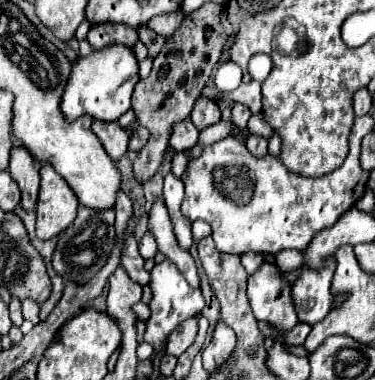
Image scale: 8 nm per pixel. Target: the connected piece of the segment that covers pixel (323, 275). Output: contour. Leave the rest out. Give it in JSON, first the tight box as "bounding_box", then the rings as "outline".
{"bounding_box":[293,258,347,324],"outline":[[[325,258],[321,268],[305,266],[301,276],[293,282],[293,302],[301,322],[317,324],[321,322],[333,308],[339,308],[347,294],[333,294],[331,280],[335,274],[335,260]]]}

